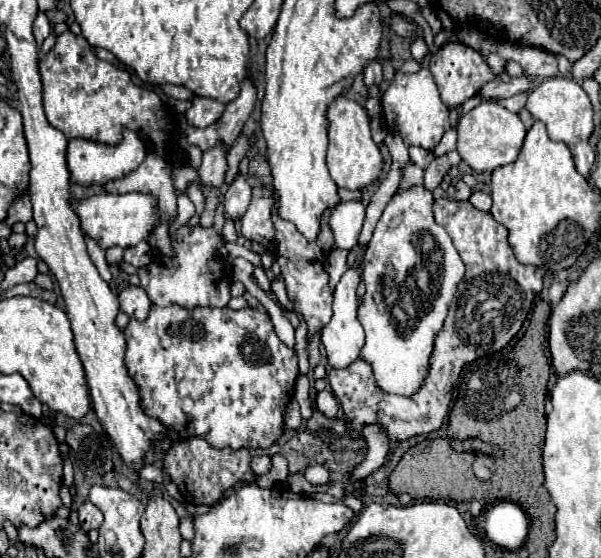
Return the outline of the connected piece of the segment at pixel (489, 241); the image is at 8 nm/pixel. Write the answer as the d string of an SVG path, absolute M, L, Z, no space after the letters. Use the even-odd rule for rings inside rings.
M441 197L433 203L433 215L435 221L449 233L455 249L465 261L465 279L459 283L445 325L435 339L429 375L413 397L389 395L377 389L373 371L363 359L357 359L345 369L331 369L327 375L329 386L343 409L345 423L353 437L361 437L361 427L375 421L385 425L391 441L405 441L415 435L429 435L437 431L449 413L451 389L457 383L461 369L487 353L501 351L517 335L537 295L541 293L543 269L521 265L515 259L507 243L507 229L497 223L491 213L475 209L469 201Z

